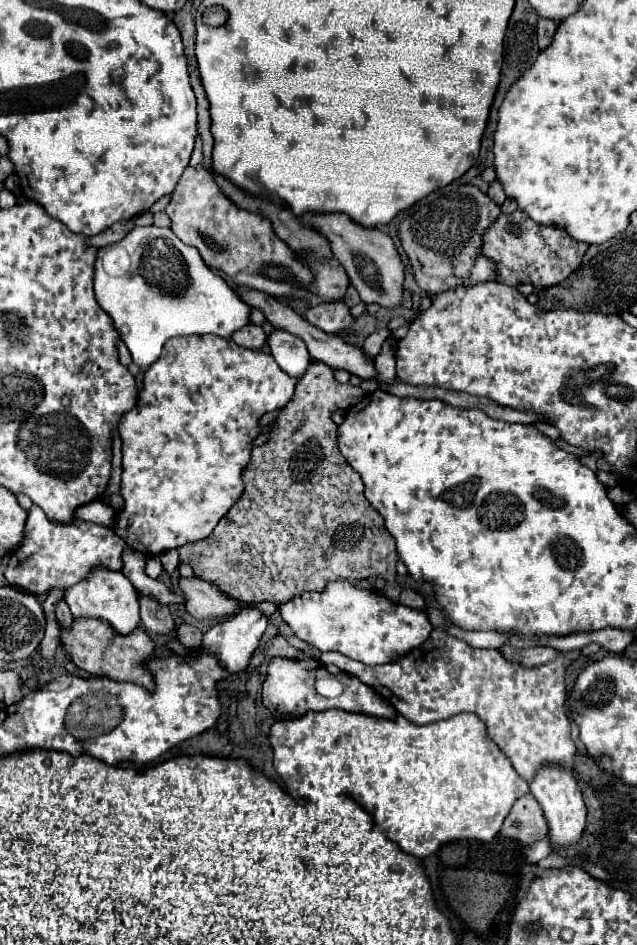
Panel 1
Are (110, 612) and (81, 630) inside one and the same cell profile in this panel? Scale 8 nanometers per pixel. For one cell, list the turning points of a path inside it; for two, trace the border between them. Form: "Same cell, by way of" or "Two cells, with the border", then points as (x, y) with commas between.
Two cells, with the border (75, 620), (101, 619), (109, 623), (114, 631), (125, 636), (141, 627)

